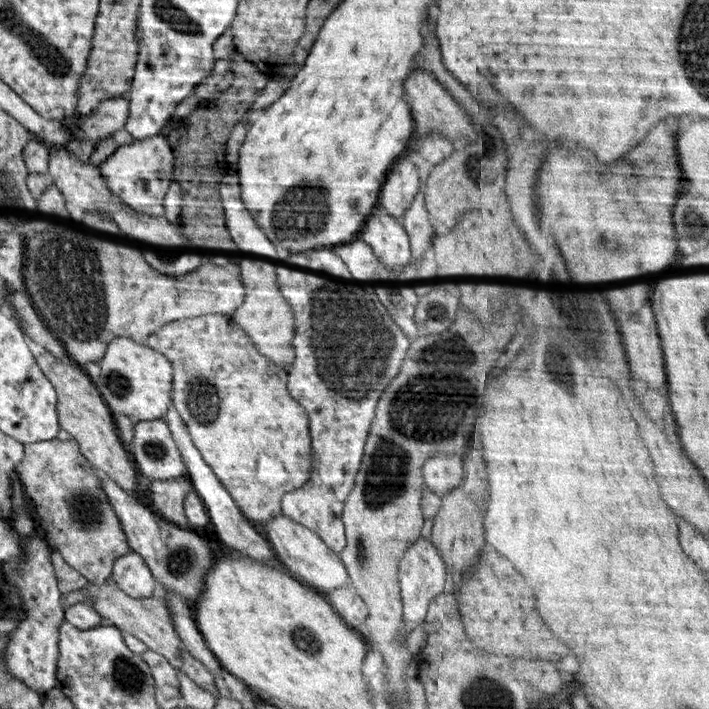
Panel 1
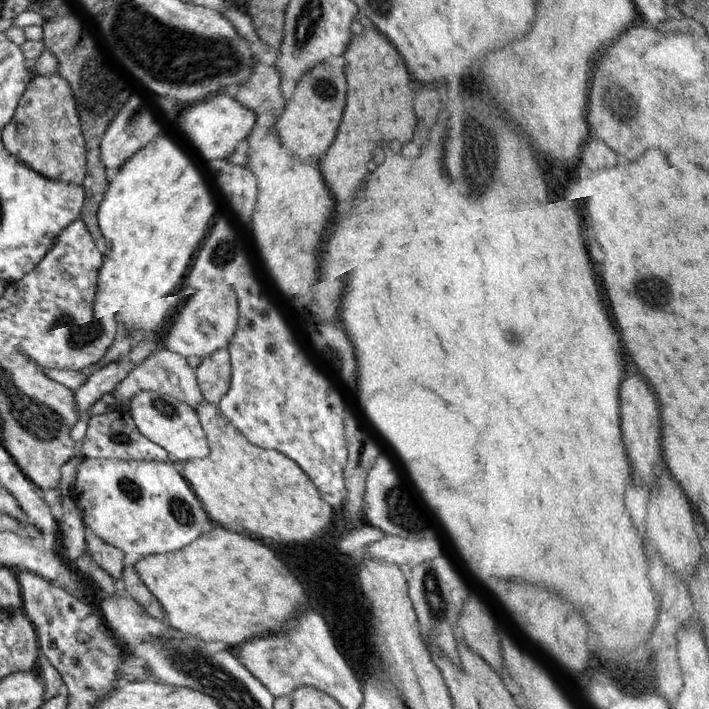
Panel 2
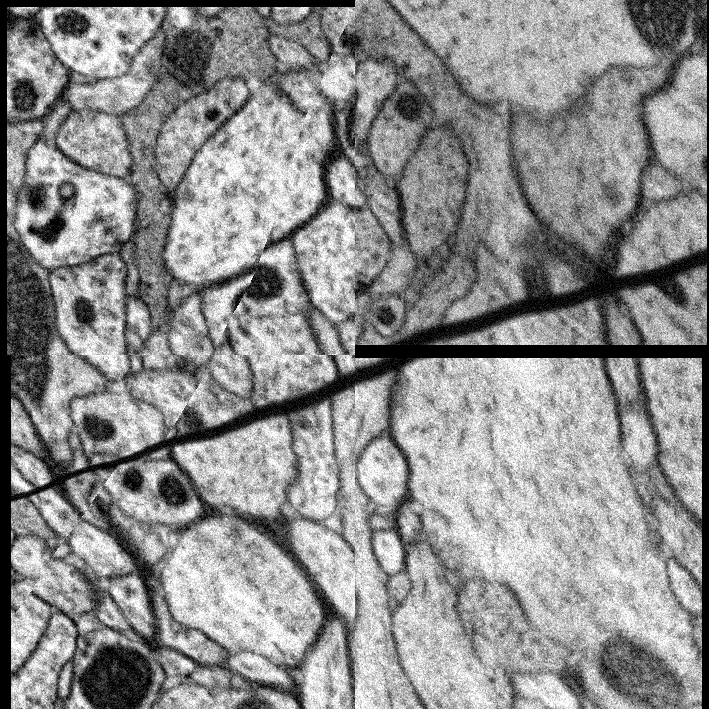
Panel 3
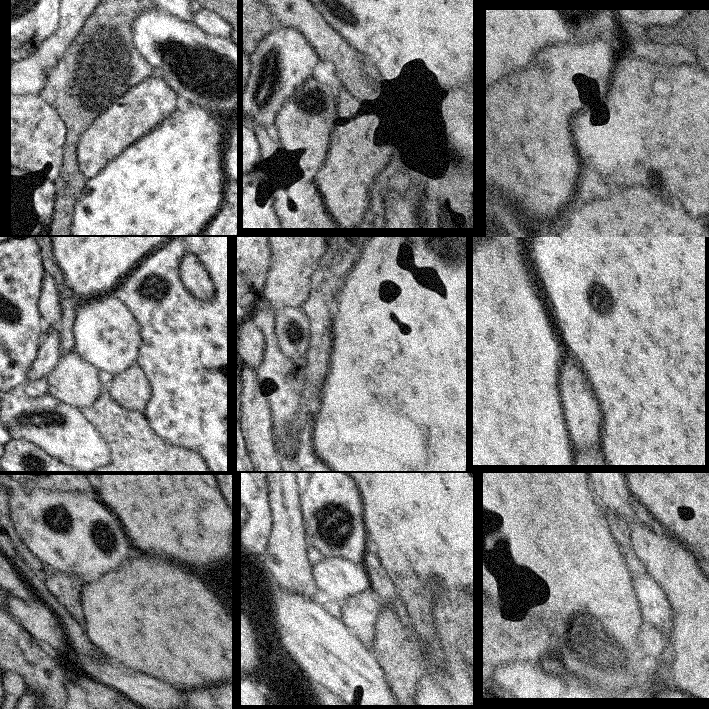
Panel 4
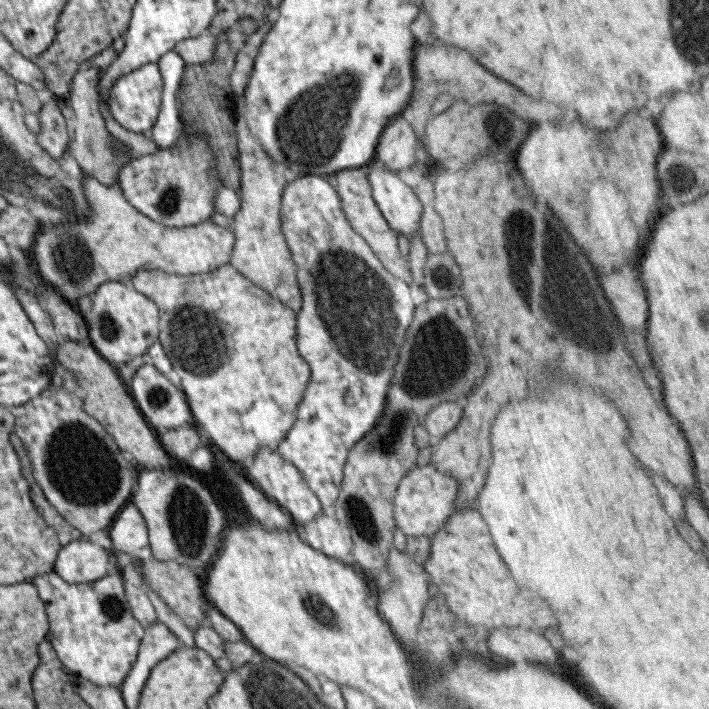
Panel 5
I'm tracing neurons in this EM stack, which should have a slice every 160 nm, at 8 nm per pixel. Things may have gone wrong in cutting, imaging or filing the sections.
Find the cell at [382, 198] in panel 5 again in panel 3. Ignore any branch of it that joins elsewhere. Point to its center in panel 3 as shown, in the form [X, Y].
[341, 183]

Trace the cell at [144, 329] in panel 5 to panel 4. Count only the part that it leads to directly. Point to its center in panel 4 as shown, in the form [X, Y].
[59, 430]

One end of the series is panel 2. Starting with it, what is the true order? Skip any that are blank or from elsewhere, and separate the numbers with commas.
2, 4, 3, 1, 5

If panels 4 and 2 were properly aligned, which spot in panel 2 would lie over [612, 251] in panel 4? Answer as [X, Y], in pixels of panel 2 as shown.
[670, 250]

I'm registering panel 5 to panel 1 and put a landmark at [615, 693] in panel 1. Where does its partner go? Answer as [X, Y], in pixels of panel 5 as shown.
[611, 670]

